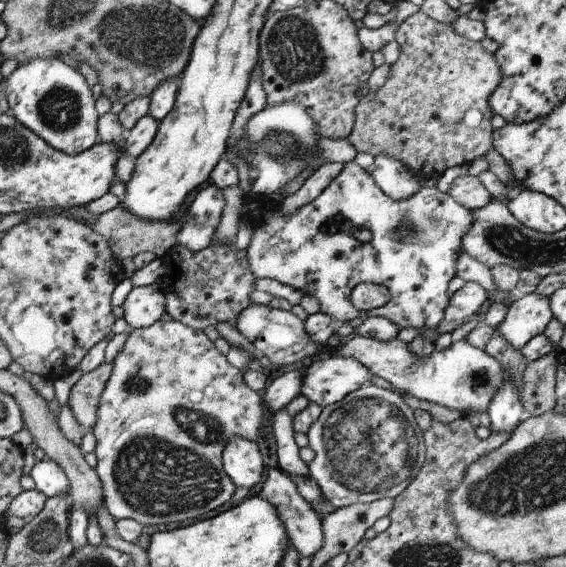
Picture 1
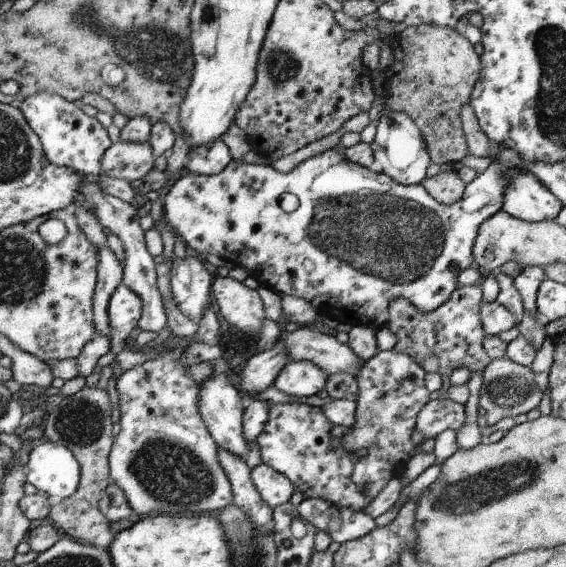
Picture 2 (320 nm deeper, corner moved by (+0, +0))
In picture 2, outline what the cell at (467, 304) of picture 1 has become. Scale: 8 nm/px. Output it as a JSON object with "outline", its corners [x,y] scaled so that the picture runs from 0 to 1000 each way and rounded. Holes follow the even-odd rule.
{"outline":[[[845,504],[809,508],[792,531],[760,552],[740,549],[723,529],[696,527],[687,540],[687,564],[680,577],[700,591],[700,607],[691,616],[728,628],[753,656],[795,663],[818,642],[829,651],[830,665],[837,656],[853,656],[869,633],[852,614],[855,586],[848,571],[848,529],[852,511]]]}

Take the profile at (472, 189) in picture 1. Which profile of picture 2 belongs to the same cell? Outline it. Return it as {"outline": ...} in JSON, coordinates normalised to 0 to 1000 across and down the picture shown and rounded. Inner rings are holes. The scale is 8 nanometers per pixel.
{"outline":[[[777,302],[765,312],[751,314],[746,321],[751,333],[781,360],[797,362],[816,349],[822,321],[813,317],[807,303]]]}

